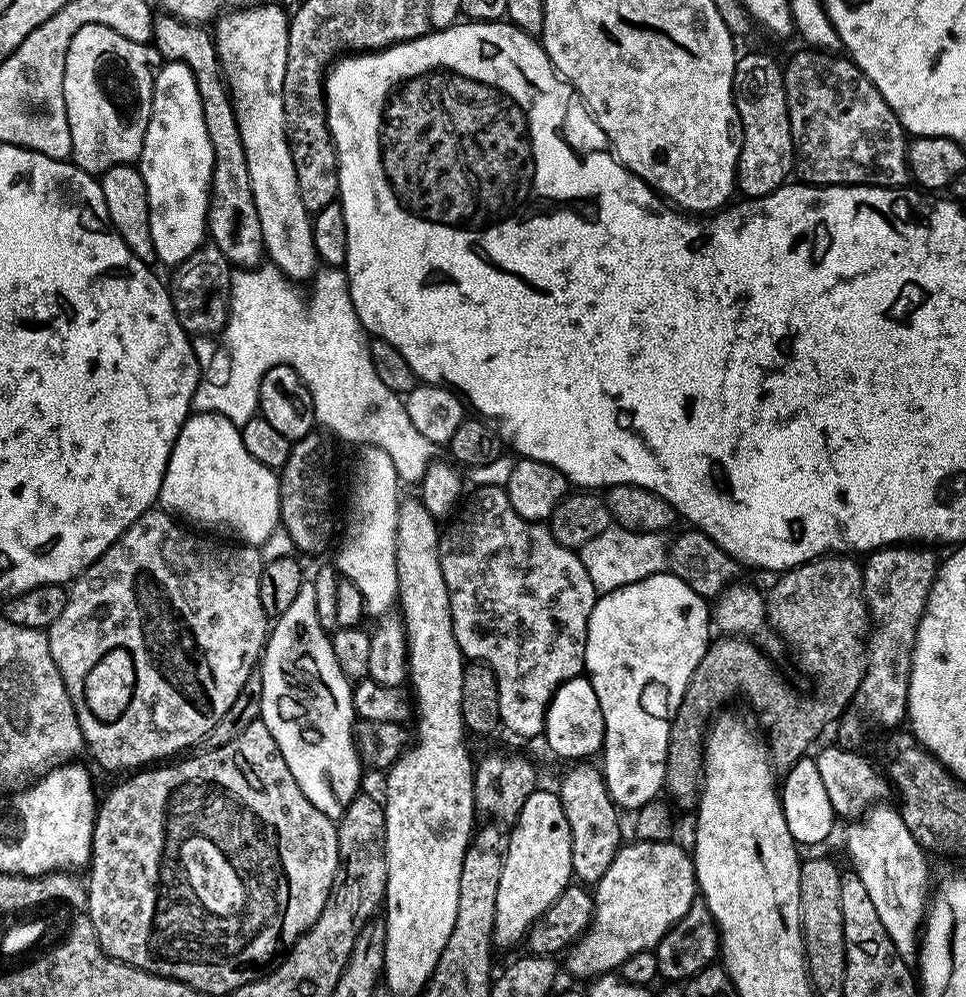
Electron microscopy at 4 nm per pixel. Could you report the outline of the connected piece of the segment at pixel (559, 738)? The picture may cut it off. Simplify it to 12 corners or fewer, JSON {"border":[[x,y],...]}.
{"border":[[587,675],[552,695],[543,743],[567,762],[604,747],[604,719]]}

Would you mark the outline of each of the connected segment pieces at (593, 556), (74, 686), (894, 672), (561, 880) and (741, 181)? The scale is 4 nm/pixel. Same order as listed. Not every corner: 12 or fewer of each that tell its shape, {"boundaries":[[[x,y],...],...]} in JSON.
{"boundaries":[[[609,526],[579,548],[597,593],[670,564],[659,532]],[[143,512],[46,630],[108,772],[257,671],[261,549]],[[928,546],[867,553],[856,704],[905,723],[916,631],[936,581]],[[537,790],[511,825],[492,943],[512,948],[573,879],[570,824]],[[736,62],[736,187],[748,198],[794,172],[781,65]]]}

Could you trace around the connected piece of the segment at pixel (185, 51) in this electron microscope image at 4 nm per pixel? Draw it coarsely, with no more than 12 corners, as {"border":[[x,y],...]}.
{"border":[[160,14],[151,43],[190,66],[214,146],[207,235],[229,265],[265,259],[230,89],[203,27]]}

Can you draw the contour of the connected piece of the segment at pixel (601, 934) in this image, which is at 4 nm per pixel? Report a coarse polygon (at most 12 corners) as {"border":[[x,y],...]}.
{"border":[[672,840],[616,851],[567,949],[599,977],[655,949],[697,899]]}

